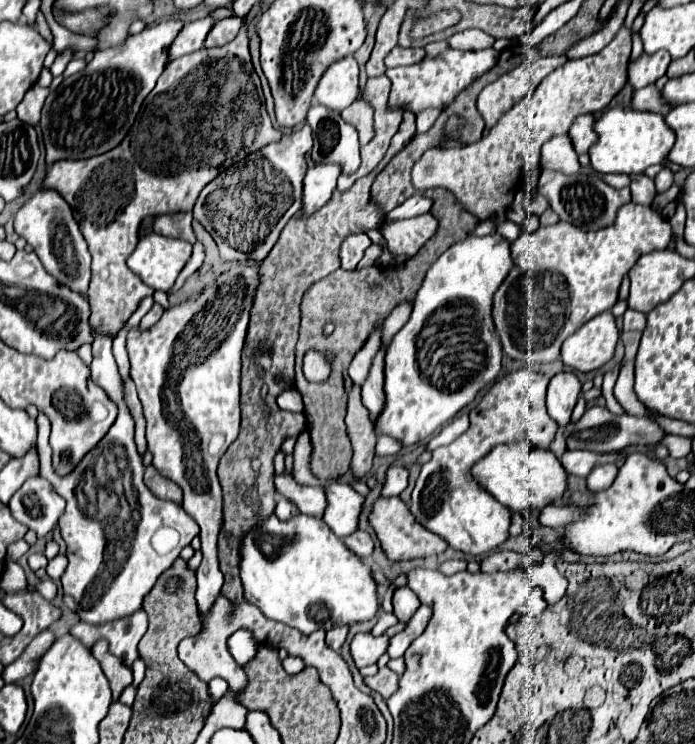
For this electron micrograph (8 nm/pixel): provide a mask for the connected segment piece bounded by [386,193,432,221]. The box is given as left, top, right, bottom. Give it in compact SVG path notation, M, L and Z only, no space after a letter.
M414 195L410 199L406 199L400 207L396 207L394 211L386 213L386 221L394 221L394 219L406 219L406 217L416 217L422 213L428 213L432 209L432 199L424 197L424 195Z

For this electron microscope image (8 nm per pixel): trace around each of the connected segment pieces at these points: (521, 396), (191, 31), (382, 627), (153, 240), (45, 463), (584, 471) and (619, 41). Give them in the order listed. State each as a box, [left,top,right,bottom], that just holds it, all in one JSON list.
[[412,369,558,555],[170,15,216,61],[372,611,398,635],[128,235,192,293],[37,333,198,625],[560,451,622,477],[412,25,630,219]]

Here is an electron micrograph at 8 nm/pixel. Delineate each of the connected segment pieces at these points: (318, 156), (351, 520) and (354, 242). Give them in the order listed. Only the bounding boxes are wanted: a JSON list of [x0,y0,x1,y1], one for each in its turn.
[[306,105,360,175],[322,481,362,537],[340,232,371,269]]

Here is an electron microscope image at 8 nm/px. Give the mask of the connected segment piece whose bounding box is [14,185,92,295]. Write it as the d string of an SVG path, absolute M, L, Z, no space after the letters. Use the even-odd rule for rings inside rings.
M40 185L38 191L16 213L14 231L32 245L34 253L48 273L52 273L58 281L64 281L72 291L86 295L92 259L88 253L88 245L78 229L78 223L72 217L72 209L66 199L58 195L58 191L44 189Z

